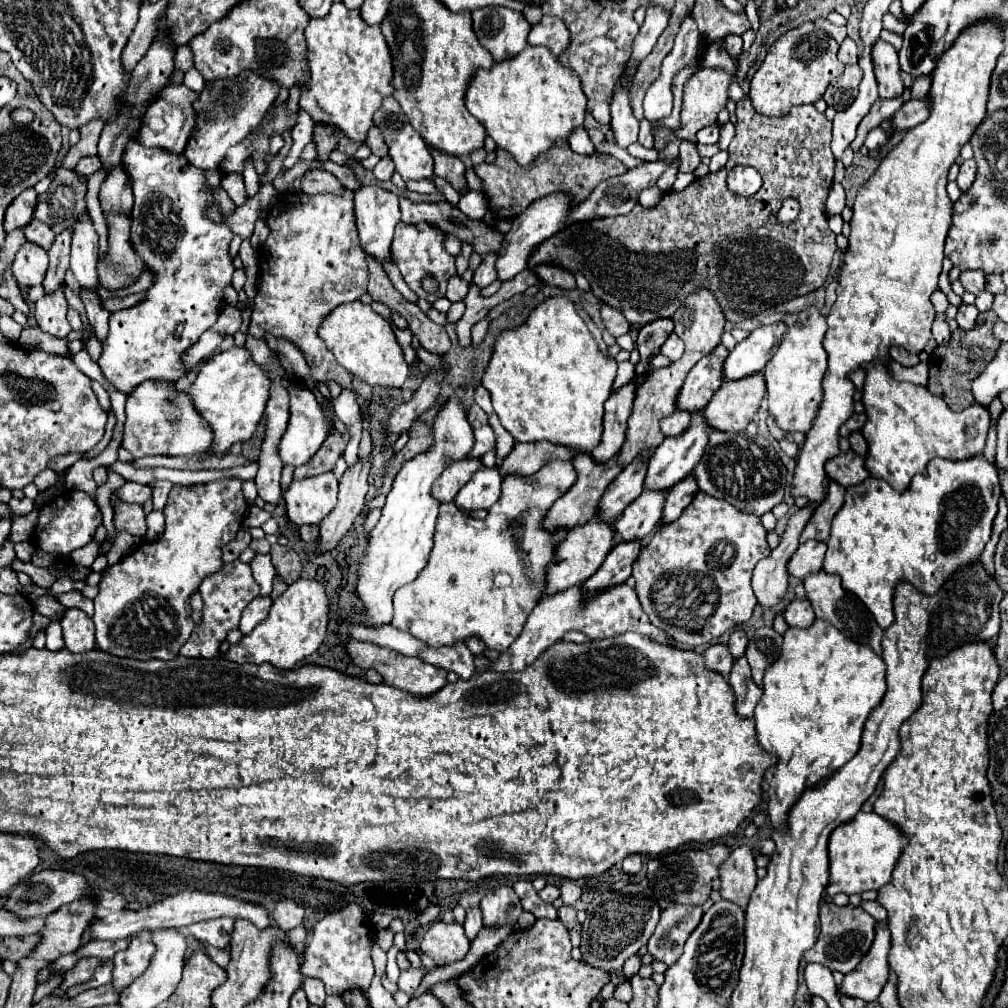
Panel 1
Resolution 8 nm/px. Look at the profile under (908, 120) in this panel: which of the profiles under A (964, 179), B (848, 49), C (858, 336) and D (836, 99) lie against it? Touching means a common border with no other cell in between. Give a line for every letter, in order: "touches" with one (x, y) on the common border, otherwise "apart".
A: apart
B: apart
C: touches (925, 118)
D: apart

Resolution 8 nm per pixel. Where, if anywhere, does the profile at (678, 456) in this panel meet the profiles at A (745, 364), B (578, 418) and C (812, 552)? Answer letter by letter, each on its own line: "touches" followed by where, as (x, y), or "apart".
A: apart
B: apart
C: apart

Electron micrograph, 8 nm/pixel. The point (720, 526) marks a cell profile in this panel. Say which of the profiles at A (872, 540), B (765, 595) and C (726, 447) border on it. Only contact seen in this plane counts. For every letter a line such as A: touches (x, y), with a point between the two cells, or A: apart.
A: apart
B: touches (751, 576)
C: touches (729, 503)

